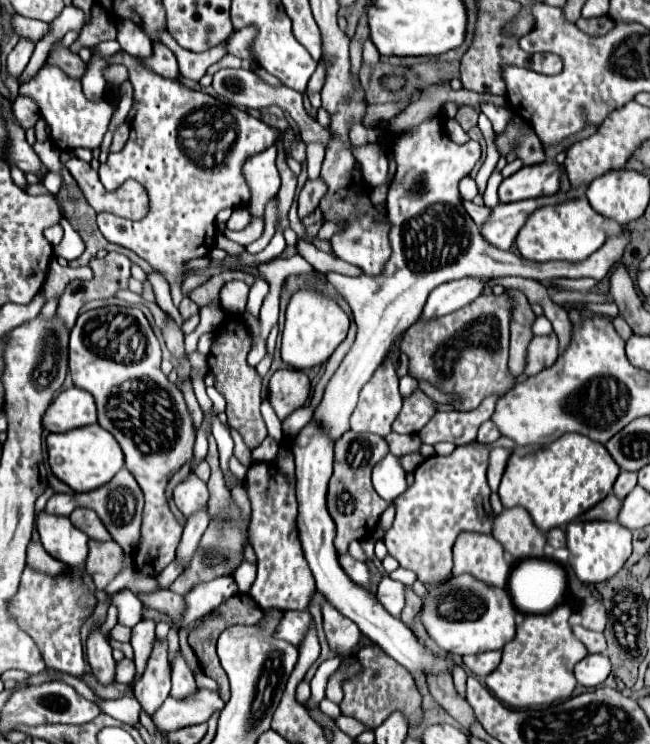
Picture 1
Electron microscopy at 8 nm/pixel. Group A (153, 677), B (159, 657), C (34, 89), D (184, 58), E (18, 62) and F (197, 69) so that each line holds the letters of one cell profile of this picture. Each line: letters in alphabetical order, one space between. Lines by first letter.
A B
C
D F
E

